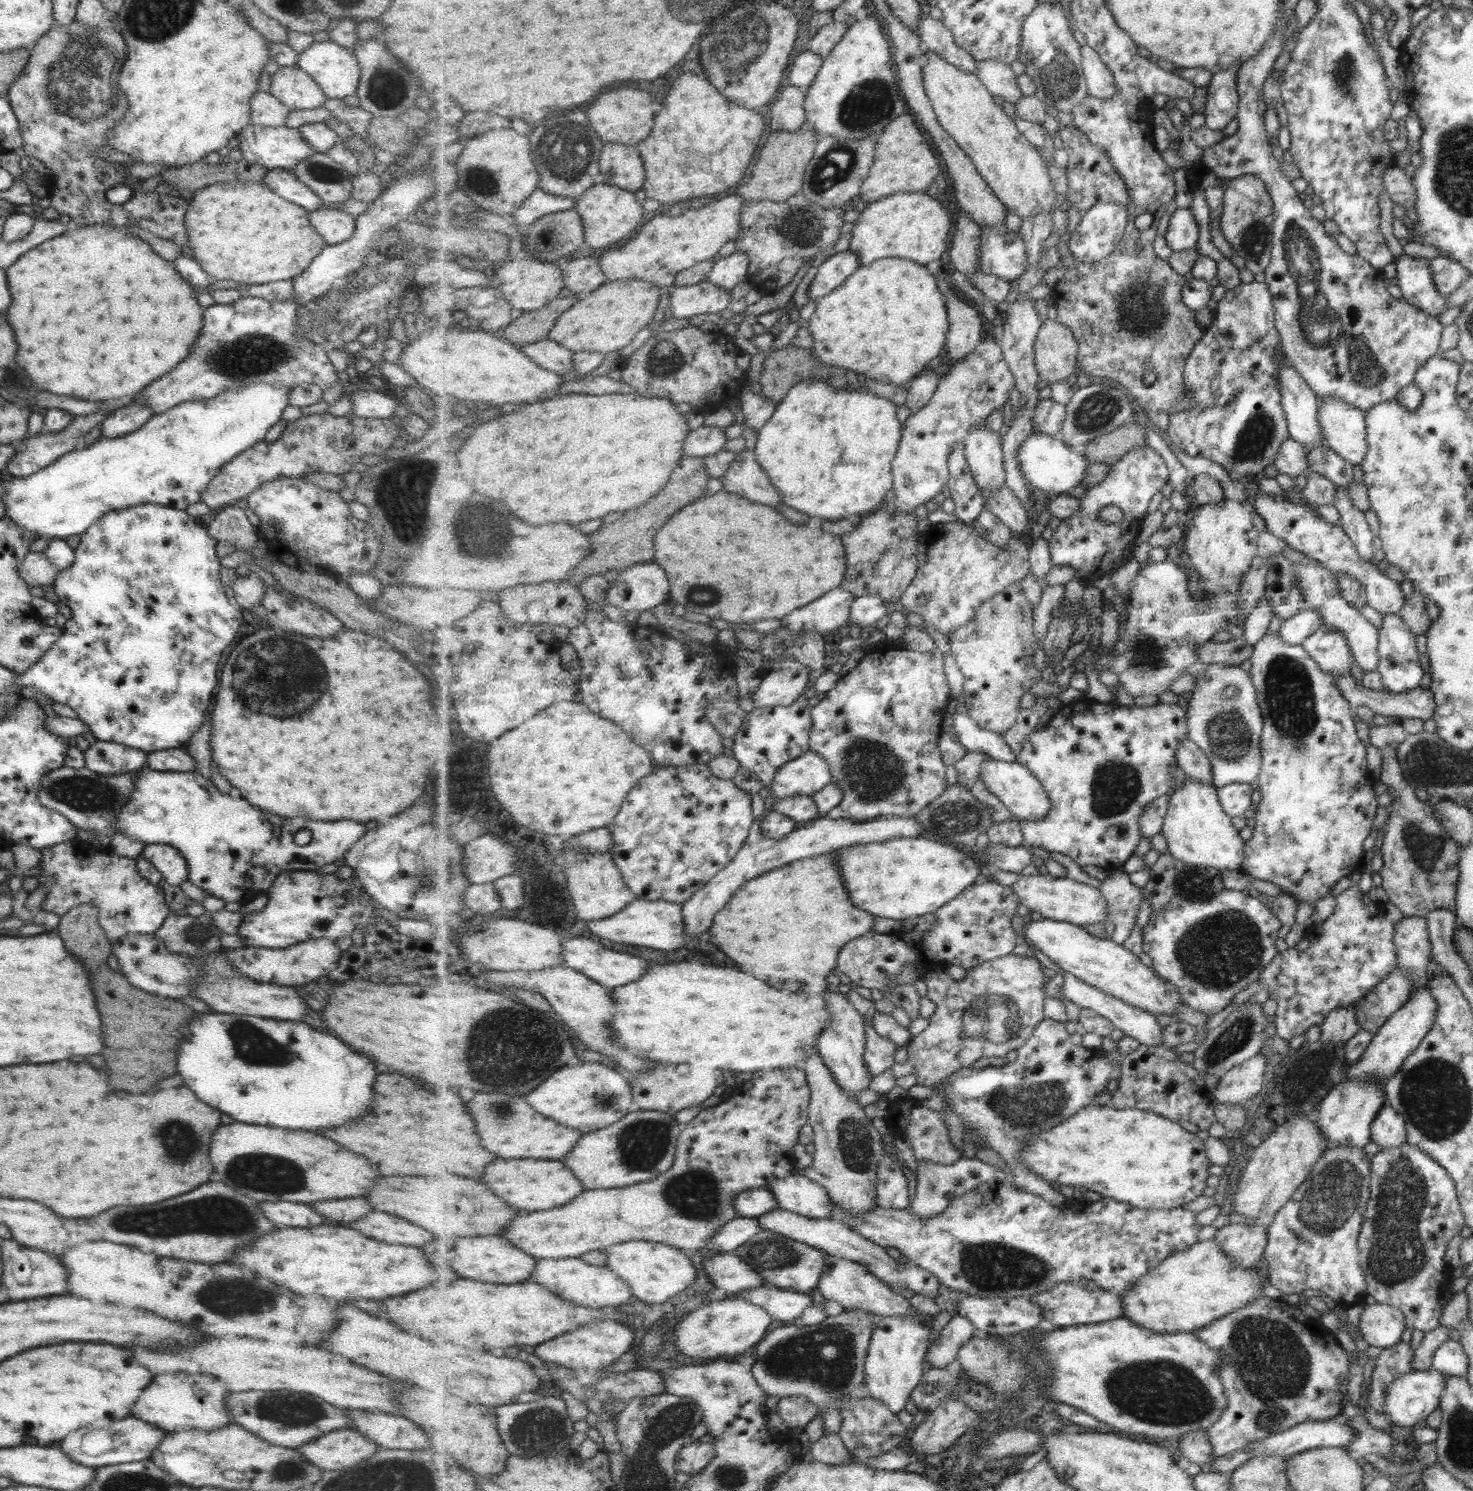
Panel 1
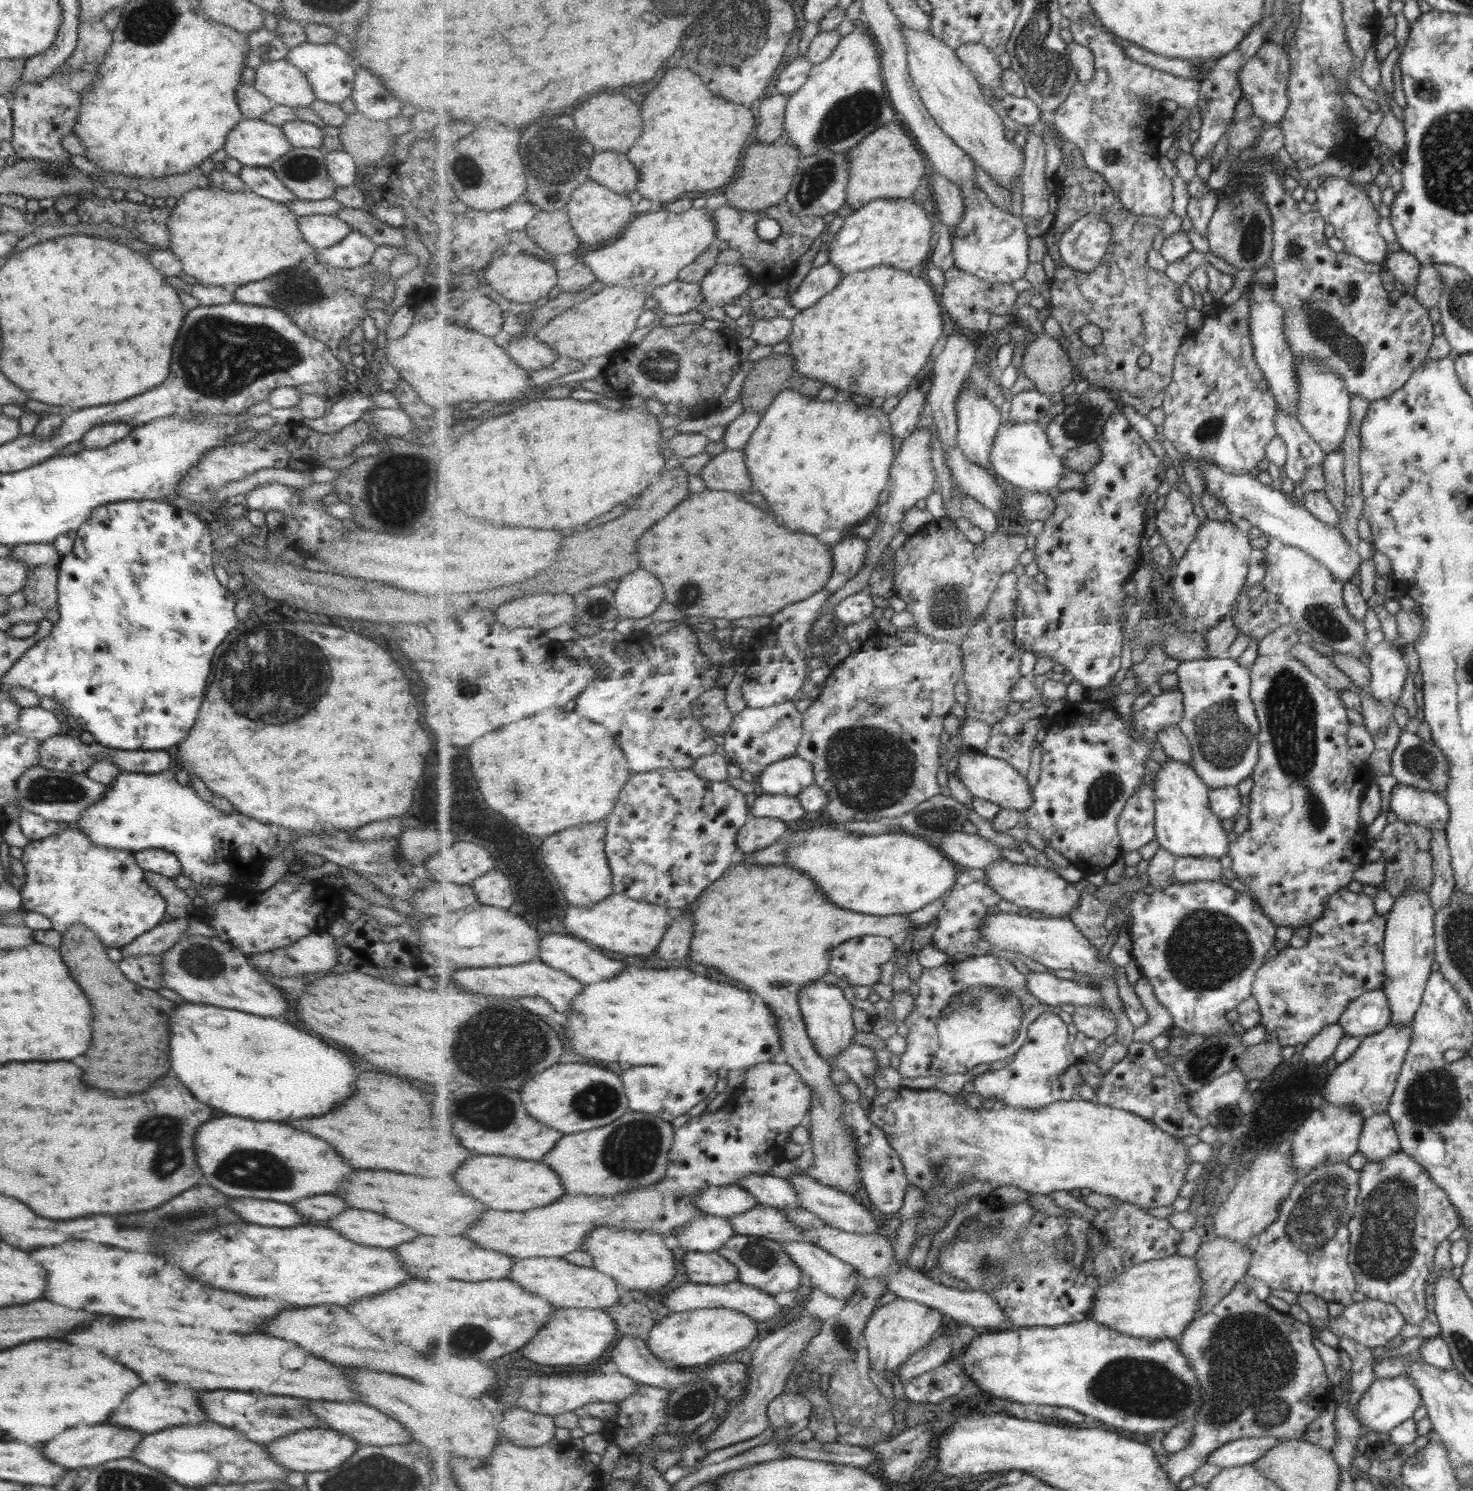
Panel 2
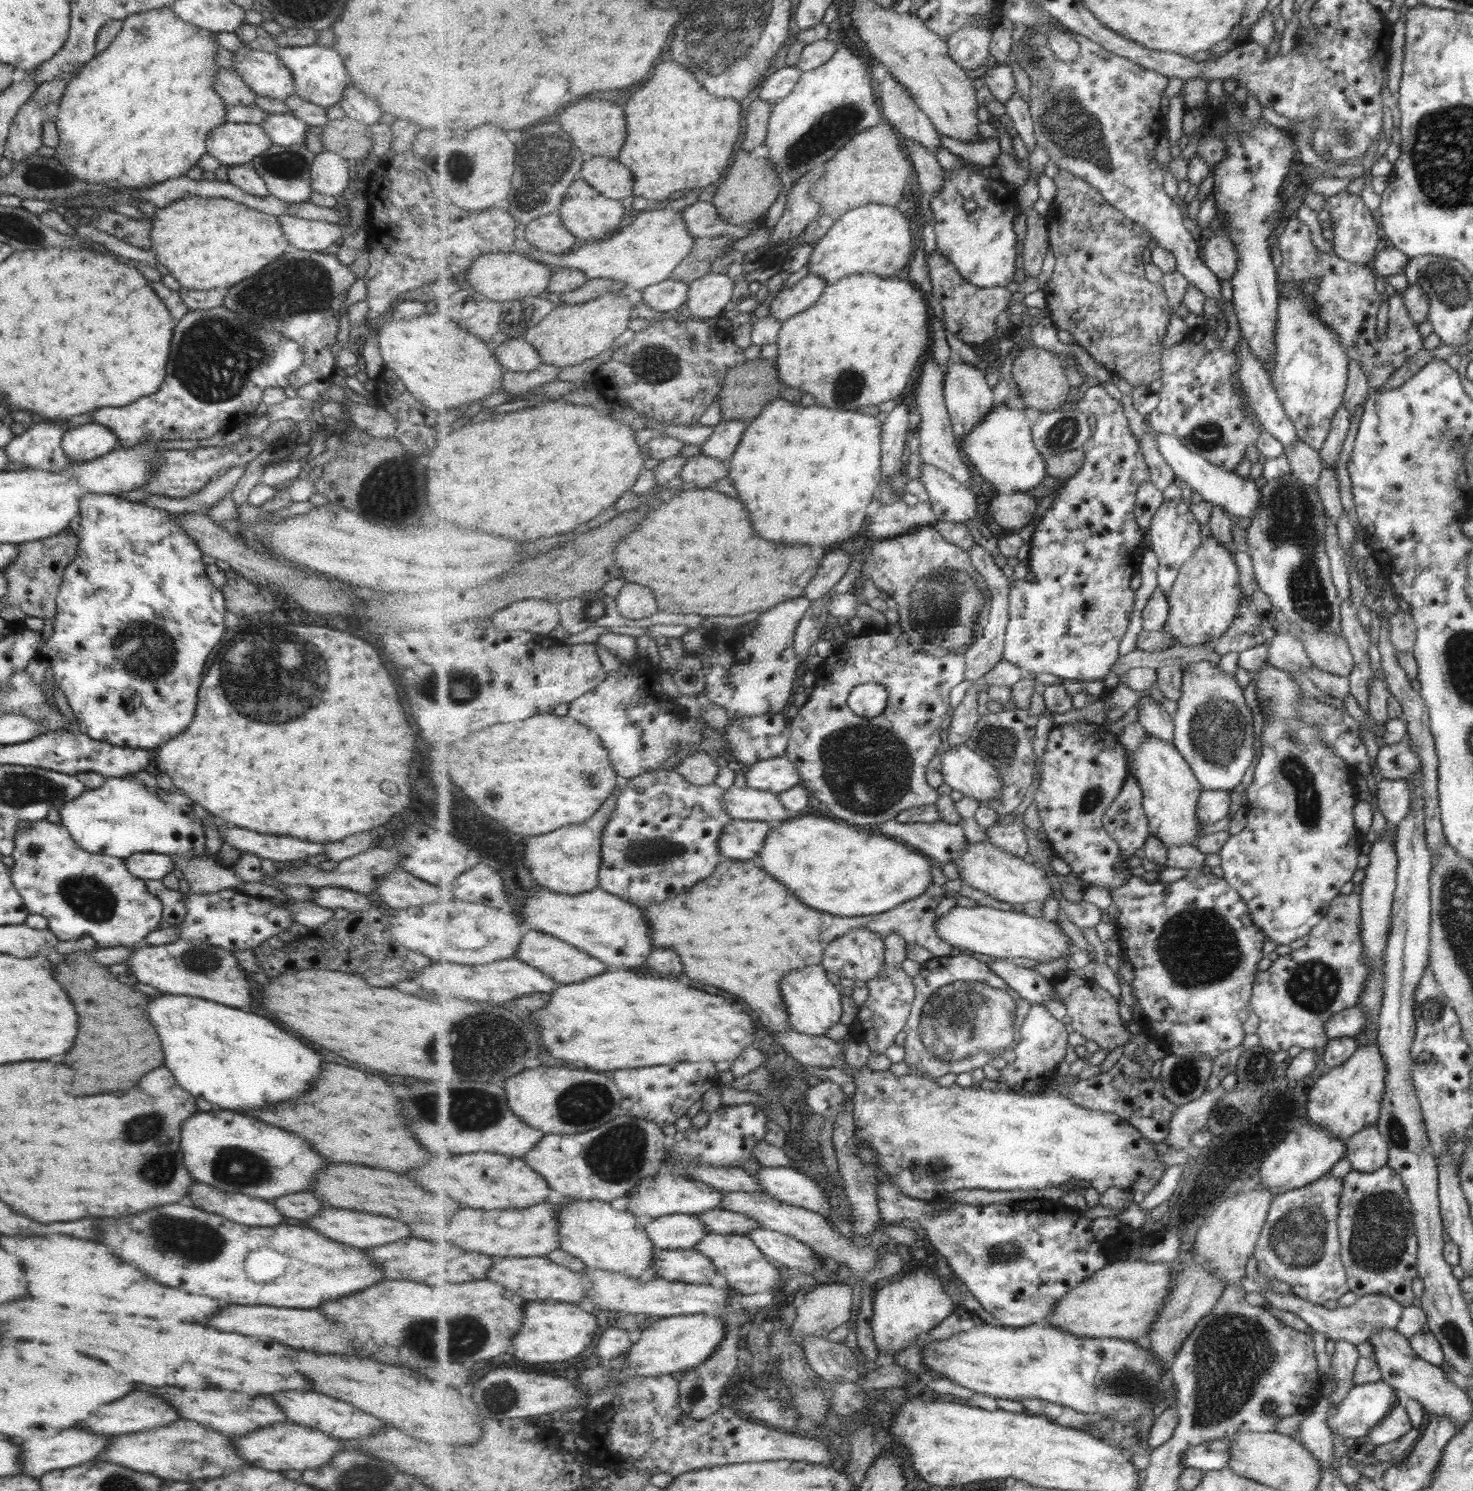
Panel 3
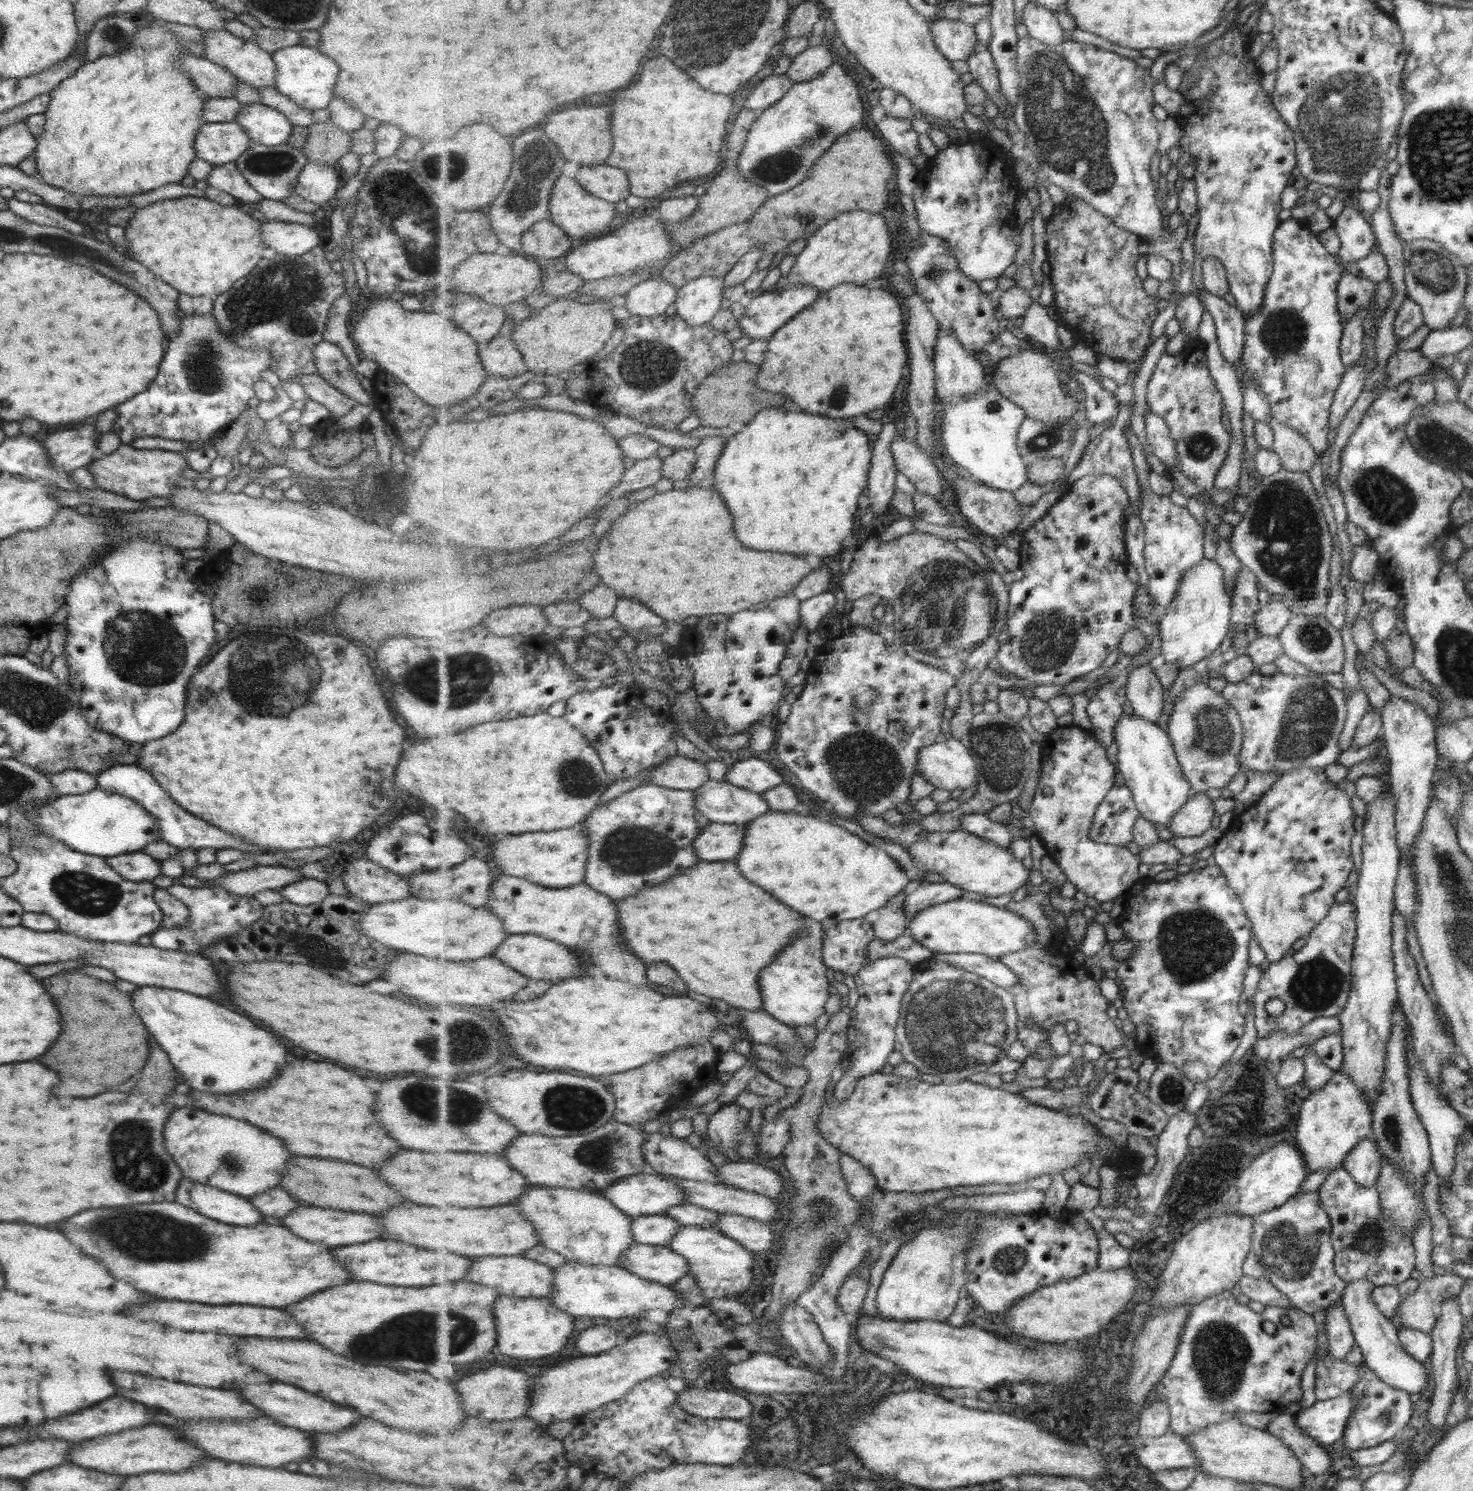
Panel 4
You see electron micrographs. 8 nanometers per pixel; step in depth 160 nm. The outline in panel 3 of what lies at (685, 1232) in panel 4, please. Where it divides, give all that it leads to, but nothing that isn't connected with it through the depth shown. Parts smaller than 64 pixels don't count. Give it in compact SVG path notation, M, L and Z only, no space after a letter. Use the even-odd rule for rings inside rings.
M709 1233L695 1248L715 1263L718 1274L724 1276L728 1286L734 1288L738 1294L752 1295L773 1291L781 1282L781 1272L777 1262L769 1259L753 1239L744 1234Z

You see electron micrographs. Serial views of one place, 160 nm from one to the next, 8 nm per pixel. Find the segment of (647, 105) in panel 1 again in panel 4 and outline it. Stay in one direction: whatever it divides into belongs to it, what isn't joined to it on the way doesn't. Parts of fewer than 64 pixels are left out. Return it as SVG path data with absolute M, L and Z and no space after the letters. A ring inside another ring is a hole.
M595 106L569 108L551 116L551 122L545 126L545 134L549 134L551 142L557 144L569 162L576 162L581 166L605 164L609 154L613 152L611 112L613 110L609 108L595 108Z

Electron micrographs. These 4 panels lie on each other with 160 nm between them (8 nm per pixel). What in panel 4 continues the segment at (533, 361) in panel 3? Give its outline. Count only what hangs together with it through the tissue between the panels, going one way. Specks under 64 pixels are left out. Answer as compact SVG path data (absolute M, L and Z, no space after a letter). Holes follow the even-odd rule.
M497 336L486 343L480 343L481 361L485 371L501 377L517 377L528 372L525 355L517 350L510 336Z

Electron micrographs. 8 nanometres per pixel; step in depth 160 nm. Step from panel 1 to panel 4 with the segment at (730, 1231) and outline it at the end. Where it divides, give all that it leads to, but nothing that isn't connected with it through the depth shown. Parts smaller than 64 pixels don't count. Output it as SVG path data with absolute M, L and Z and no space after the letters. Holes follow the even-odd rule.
M665 1214L632 1217L632 1231L636 1242L648 1245L667 1245L676 1237L683 1224Z

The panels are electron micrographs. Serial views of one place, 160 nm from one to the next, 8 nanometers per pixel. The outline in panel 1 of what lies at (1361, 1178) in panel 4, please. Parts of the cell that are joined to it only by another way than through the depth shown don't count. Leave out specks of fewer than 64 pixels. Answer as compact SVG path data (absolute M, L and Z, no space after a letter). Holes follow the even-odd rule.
M1386 1103L1369 1124L1369 1132L1372 1141L1382 1149L1399 1146L1405 1140L1403 1118Z

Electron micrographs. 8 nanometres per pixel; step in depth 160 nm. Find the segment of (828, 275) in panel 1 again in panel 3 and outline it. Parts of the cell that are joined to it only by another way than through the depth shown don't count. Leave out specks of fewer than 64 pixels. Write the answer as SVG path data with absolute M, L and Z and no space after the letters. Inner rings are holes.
M807 274L791 287L785 287L772 300L769 314L781 322L791 318L795 313L811 309L829 286L824 278Z

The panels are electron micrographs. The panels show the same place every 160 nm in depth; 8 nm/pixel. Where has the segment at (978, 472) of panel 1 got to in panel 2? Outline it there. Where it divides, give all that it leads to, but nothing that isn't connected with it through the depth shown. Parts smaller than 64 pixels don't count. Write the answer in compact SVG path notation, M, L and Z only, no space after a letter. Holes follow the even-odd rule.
M967 383L964 384L957 402L959 426L957 446L965 453L967 458L970 458L975 464L987 468L987 470L992 469L992 464L990 464L992 448L995 444L997 433L1001 430L1001 422L1003 422L998 407L995 407L991 402L979 390L967 388Z

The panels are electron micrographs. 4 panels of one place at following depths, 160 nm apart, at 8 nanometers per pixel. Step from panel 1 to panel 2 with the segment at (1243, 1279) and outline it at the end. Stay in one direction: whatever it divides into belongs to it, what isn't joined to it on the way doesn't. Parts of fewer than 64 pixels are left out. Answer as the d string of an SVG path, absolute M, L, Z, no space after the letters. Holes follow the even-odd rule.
M1175 1254L1132 1266L1114 1281L1098 1286L1091 1319L1134 1338L1179 1338L1201 1315L1200 1300L1206 1291L1201 1273L1196 1255Z

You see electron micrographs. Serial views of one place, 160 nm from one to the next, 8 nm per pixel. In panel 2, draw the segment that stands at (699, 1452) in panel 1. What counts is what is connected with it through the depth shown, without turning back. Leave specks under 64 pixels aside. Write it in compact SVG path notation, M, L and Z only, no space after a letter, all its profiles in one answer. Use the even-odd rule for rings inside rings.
M813 1322L809 1328L801 1328L797 1332L791 1332L791 1336L781 1343L774 1352L766 1358L760 1366L753 1368L752 1382L749 1382L749 1390L745 1398L740 1403L732 1407L723 1417L721 1424L714 1430L710 1436L705 1437L704 1447L707 1452L713 1452L755 1436L761 1436L767 1428L770 1427L771 1421L768 1415L768 1406L772 1400L785 1391L787 1380L803 1355L803 1351L809 1347L809 1341L815 1337L817 1332L821 1331L821 1323Z

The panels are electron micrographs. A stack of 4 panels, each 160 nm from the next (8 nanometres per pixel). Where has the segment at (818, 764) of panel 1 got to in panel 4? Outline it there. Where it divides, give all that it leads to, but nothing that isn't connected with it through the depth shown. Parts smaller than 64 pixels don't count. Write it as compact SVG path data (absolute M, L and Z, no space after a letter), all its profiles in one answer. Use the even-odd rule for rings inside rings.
M757 757L735 760L734 764L728 767L724 780L758 793L775 789L776 786L783 785L785 782L783 776L774 767Z

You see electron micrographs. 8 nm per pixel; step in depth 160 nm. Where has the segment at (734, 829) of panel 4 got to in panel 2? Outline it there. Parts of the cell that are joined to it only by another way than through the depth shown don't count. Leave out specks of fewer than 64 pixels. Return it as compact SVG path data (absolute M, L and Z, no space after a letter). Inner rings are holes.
M750 816L737 840L739 855L765 850L788 833L786 822L779 818Z

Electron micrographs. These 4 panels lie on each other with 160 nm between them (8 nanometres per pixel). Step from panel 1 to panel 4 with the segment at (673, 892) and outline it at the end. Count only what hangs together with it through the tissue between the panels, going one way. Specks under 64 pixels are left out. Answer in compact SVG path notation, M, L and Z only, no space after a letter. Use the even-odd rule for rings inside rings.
M649 783L625 791L619 798L597 805L581 823L589 836L589 864L584 882L613 900L637 896L643 889L666 884L676 876L685 874L685 870L691 870L703 862L695 842L709 824L710 820L695 808L693 790L675 790Z

